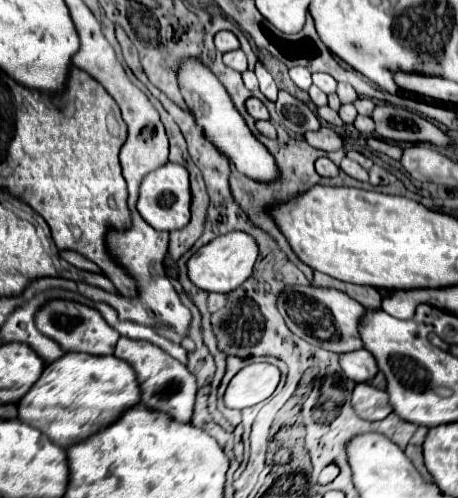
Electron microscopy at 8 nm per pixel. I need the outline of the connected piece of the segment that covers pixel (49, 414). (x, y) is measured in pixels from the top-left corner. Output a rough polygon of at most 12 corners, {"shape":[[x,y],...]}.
{"shape":[[64,353],[18,419],[68,449],[140,401],[114,355]]}

